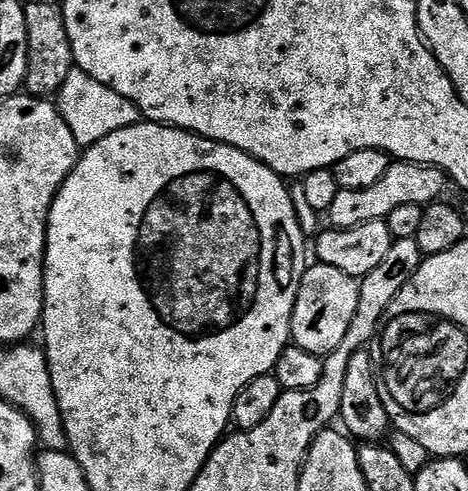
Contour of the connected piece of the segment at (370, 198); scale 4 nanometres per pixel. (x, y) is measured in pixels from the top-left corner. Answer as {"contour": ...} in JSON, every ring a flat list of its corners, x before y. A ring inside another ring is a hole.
{"contour":[[403,161,389,162,386,174,382,176,370,189,346,189,334,197,330,209,326,213,331,226,335,229,354,229,360,223,369,223,379,219,387,220,398,205,418,205,427,207,428,204,437,202,444,191,446,176,437,167,427,167,424,163,406,163]]}

